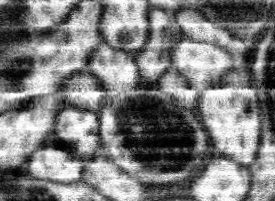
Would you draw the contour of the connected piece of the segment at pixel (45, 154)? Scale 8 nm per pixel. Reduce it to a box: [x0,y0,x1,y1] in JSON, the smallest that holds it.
[26,146,84,182]

